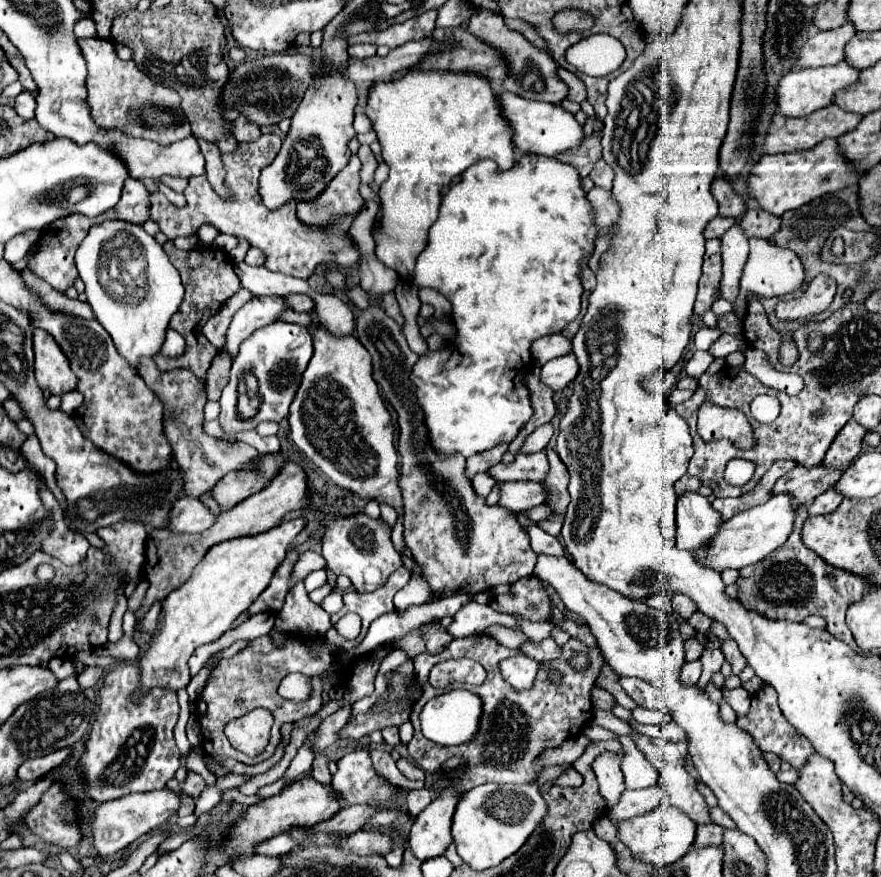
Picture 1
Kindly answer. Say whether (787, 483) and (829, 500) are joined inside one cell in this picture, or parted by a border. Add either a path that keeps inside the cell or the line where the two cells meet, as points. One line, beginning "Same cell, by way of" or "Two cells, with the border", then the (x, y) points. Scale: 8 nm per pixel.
Two cells, with the border (805, 508), (810, 506), (818, 495), (835, 486)

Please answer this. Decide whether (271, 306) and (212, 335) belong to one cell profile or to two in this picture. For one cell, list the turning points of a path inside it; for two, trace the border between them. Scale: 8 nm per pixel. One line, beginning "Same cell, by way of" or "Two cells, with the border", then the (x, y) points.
Two cells, with the border (222, 351), (224, 343), (226, 343), (228, 327), (236, 311), (241, 309), (255, 296)

